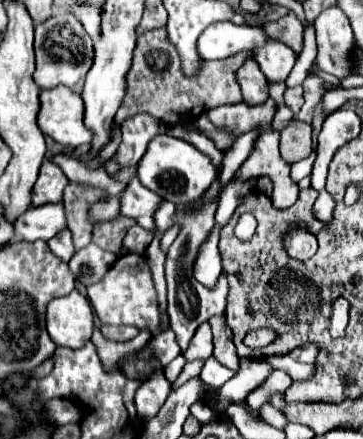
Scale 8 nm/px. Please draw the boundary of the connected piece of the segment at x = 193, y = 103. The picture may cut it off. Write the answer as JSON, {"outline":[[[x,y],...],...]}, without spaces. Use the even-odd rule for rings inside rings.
{"outline":[[[149,30],[143,32],[137,40],[135,48],[135,60],[131,66],[131,74],[127,78],[129,90],[127,98],[123,98],[123,106],[115,114],[111,122],[111,132],[109,136],[115,136],[115,128],[121,126],[125,118],[131,118],[133,114],[149,114],[157,120],[161,120],[165,126],[173,124],[191,124],[193,118],[199,114],[223,106],[223,104],[239,104],[243,102],[243,94],[239,84],[235,82],[235,74],[239,66],[243,66],[245,60],[251,58],[251,50],[241,50],[231,58],[225,60],[213,60],[213,62],[203,62],[199,72],[189,78],[181,70],[179,54],[171,40],[167,38],[167,30]]]}

